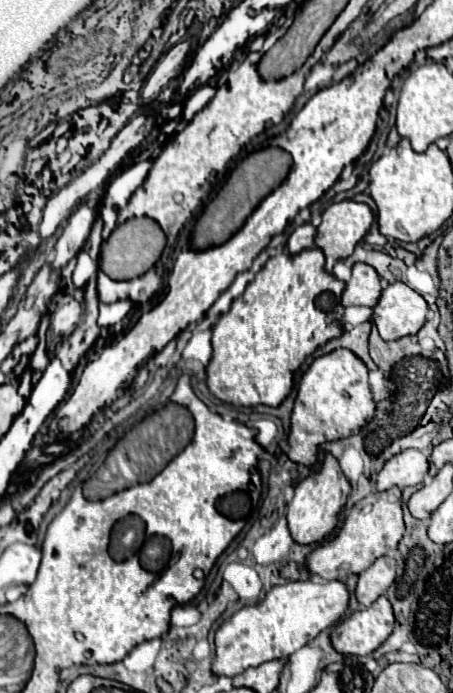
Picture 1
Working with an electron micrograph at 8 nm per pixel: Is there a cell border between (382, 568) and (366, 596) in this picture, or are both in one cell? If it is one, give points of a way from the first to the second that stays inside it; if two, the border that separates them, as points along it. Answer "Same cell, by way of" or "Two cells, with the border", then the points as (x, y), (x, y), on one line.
Same cell, by way of (371, 580)

